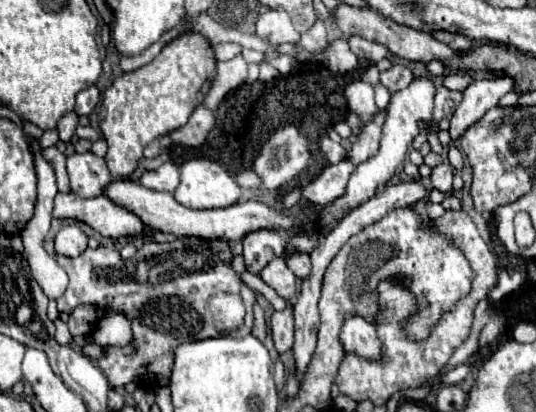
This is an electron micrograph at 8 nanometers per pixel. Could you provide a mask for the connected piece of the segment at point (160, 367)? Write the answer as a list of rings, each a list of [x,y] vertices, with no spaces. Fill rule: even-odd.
[[[180,238],[174,242],[166,242],[166,244],[148,242],[130,260],[122,260],[118,250],[108,250],[104,246],[98,246],[96,250],[86,248],[76,258],[56,256],[56,260],[70,276],[70,284],[68,284],[66,292],[56,300],[60,312],[70,314],[80,304],[98,304],[98,306],[106,306],[108,310],[124,312],[132,322],[132,332],[134,332],[132,346],[106,348],[106,356],[96,360],[96,366],[106,374],[106,378],[110,380],[110,384],[114,388],[126,386],[130,380],[138,380],[138,378],[158,382],[158,384],[168,384],[168,378],[172,372],[172,356],[174,356],[174,350],[178,344],[218,336],[220,332],[214,328],[214,324],[212,324],[212,330],[206,326],[206,306],[208,306],[208,300],[214,292],[238,294],[246,306],[246,314],[252,312],[252,302],[256,300],[254,292],[250,288],[246,288],[246,284],[240,282],[238,274],[234,274],[234,270],[228,266],[232,262],[232,252],[230,252],[226,240]],[[196,264],[202,264],[206,268],[190,270],[190,266],[196,266]]]

